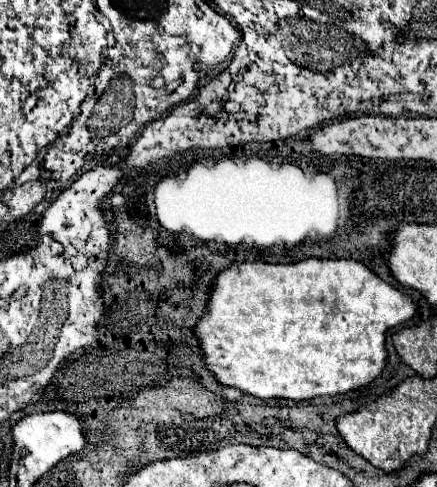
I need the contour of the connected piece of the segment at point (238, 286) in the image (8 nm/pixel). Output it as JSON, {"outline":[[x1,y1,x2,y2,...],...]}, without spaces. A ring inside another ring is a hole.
{"outline":[[308,257,308,259,292,263,292,265,282,265,282,263,272,265,272,263,264,263,264,261,252,261,252,263,232,265,218,275,218,279,212,287,210,301,208,301,208,315,196,325,196,337,202,345,204,355,206,355,208,369,214,373,214,377,222,385,242,389,244,393,250,393,250,395,260,397,260,399,280,397,280,399,302,401,302,399,314,399,314,397,320,397,320,395,340,395,340,393,348,393,352,389,360,389,360,387,370,385,376,377,380,377,386,371,386,363,388,363,386,333,392,327,410,321,416,313,418,313,418,305,414,303,414,299,408,293,404,293,404,291,396,289,394,285,382,281,370,267,366,267,364,263,354,261,354,259]]}

